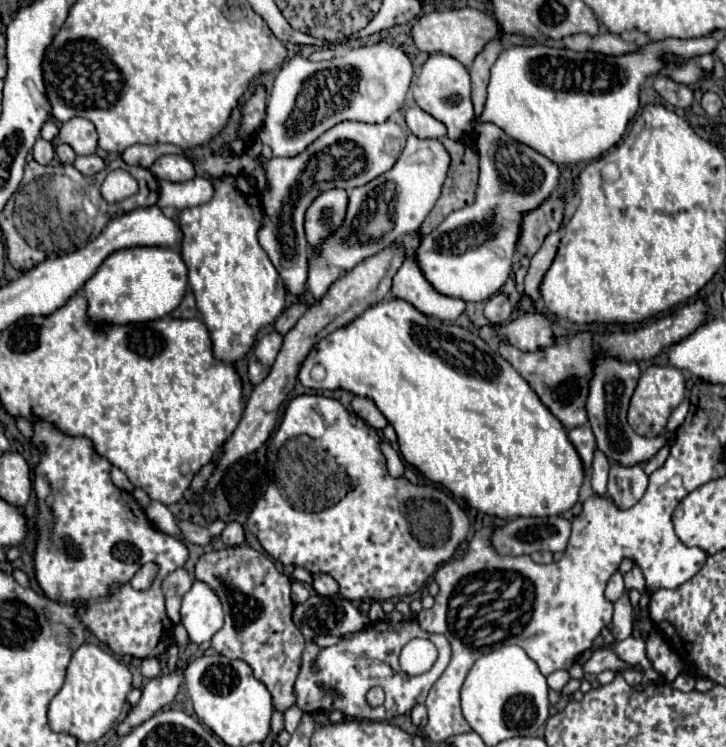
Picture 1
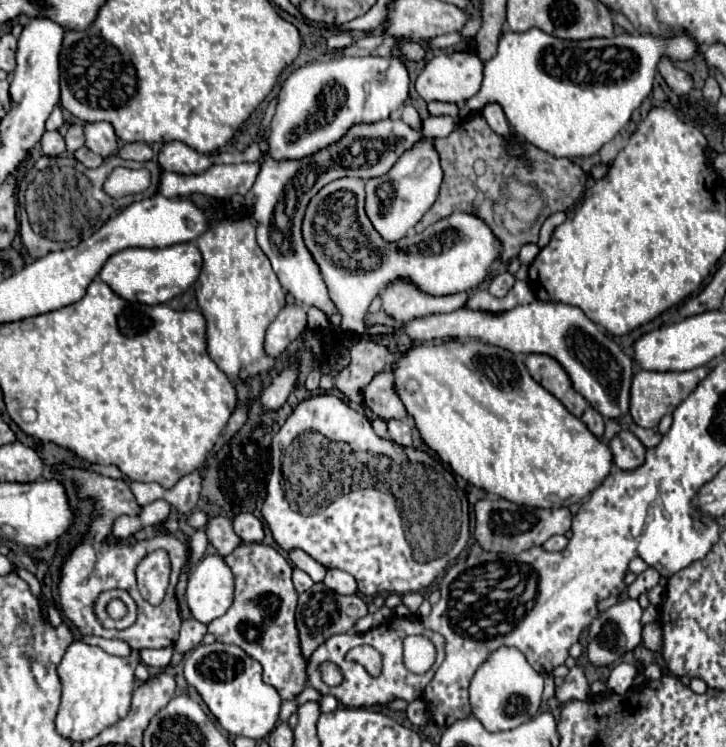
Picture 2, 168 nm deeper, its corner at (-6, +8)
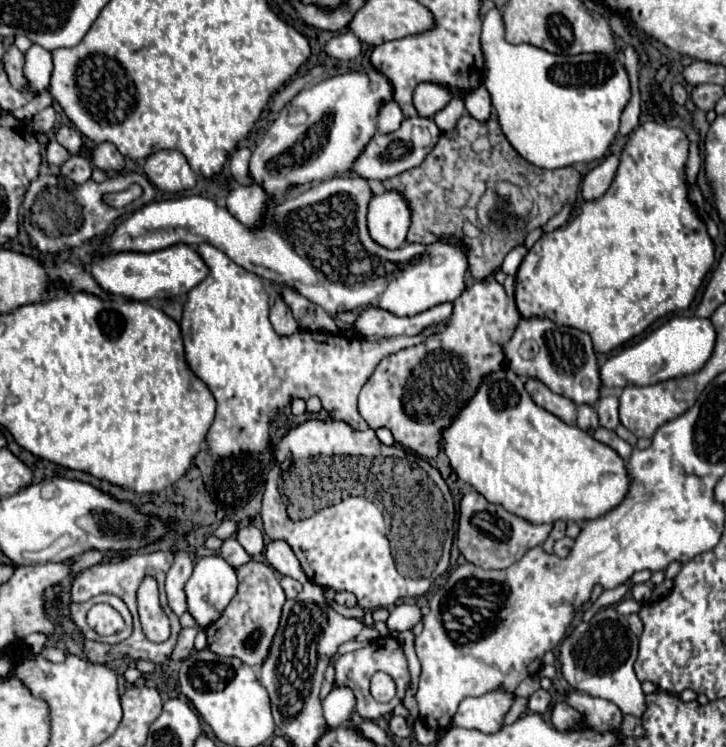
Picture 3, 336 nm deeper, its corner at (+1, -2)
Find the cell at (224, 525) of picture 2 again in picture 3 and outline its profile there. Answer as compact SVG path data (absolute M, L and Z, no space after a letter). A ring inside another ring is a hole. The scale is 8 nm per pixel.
M231 536L231 538L227 538L227 540L223 540L223 546L219 548L219 552L217 552L227 564L231 564L233 568L237 568L237 566L243 566L243 564L247 564L249 560L251 560L251 556L243 550L243 546L235 540L235 536Z

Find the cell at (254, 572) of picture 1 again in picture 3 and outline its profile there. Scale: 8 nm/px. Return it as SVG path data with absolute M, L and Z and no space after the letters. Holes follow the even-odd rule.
M251 560L237 568L239 588L219 620L205 628L207 648L219 656L237 656L249 666L261 666L271 650L271 640L279 628L281 608L285 604L285 592L279 586L279 576L269 564Z

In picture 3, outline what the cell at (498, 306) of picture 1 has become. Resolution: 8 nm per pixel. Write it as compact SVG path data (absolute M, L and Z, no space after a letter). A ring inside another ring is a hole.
M497 280L475 282L453 302L453 314L447 330L429 336L419 346L399 350L379 362L373 376L367 380L367 384L359 394L359 414L365 418L369 428L377 430L385 426L393 432L397 444L411 448L423 458L435 458L441 452L441 430L451 424L459 408L463 408L467 400L477 392L481 378L489 372L501 370L503 366L501 346L513 336L513 330L519 320L521 314L515 308L515 300L505 294L503 284L499 284ZM411 392L413 392L413 412L407 410L407 400L411 400Z

